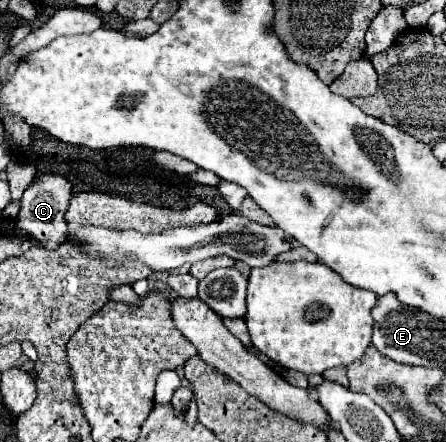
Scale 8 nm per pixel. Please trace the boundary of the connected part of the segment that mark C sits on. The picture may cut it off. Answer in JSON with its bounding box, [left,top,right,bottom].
[16,174,72,248]

